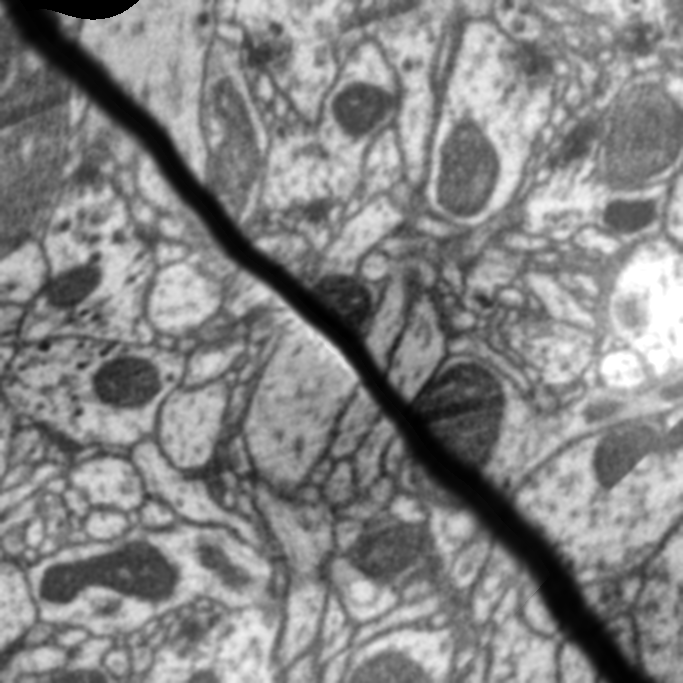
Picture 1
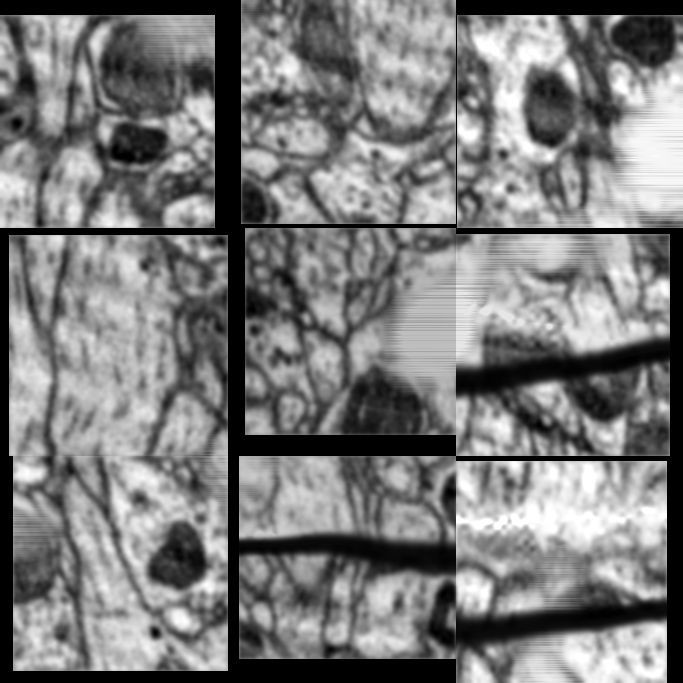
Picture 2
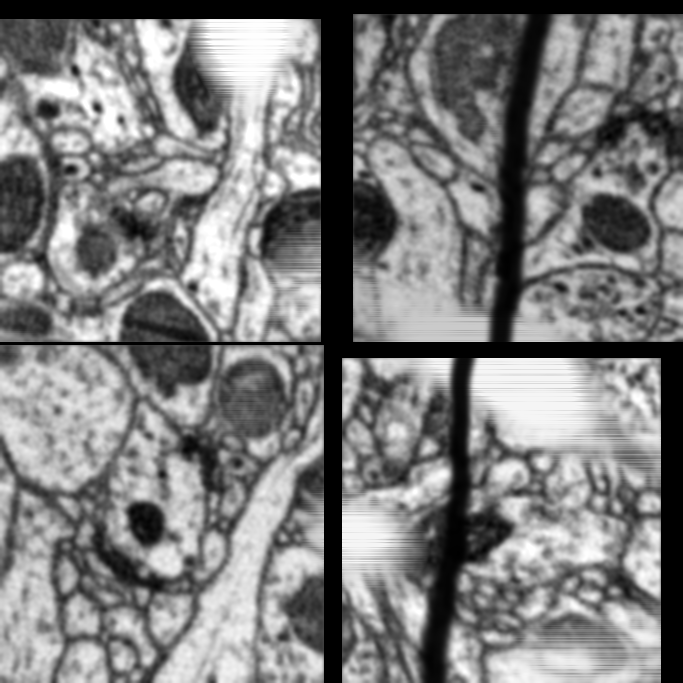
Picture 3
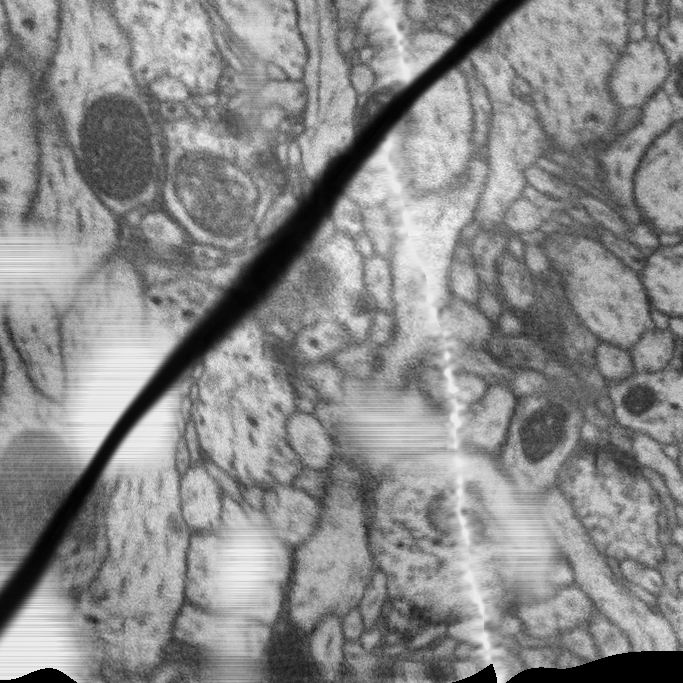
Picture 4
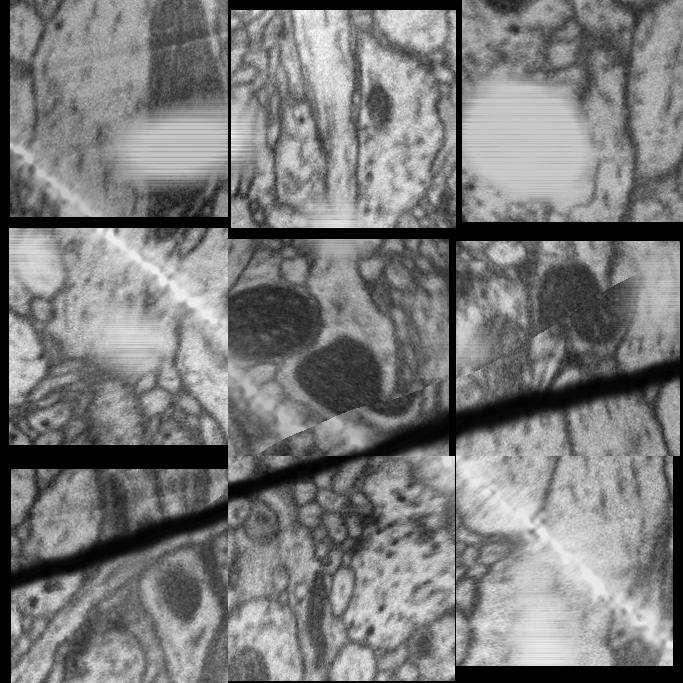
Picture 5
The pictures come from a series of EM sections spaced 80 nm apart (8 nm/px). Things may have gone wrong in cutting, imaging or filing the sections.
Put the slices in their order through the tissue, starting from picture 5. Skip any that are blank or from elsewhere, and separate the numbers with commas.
5, 4, 3, 1, 2

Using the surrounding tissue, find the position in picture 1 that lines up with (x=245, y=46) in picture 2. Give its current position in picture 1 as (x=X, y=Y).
(x=317, y=149)

